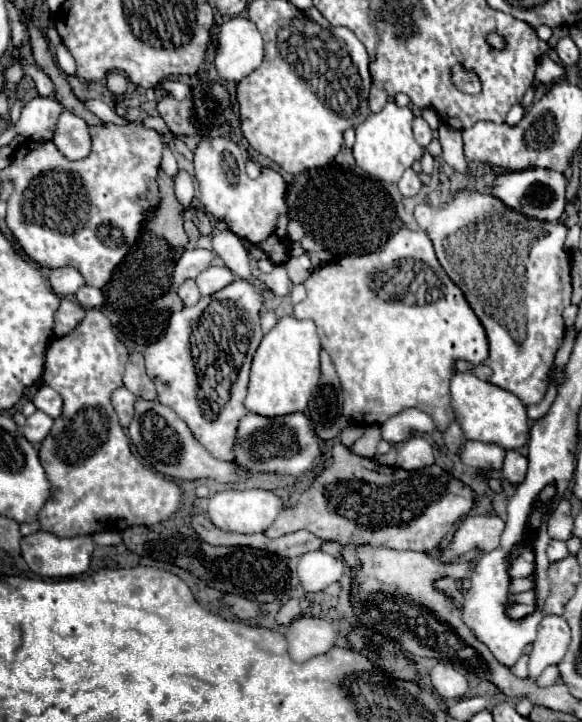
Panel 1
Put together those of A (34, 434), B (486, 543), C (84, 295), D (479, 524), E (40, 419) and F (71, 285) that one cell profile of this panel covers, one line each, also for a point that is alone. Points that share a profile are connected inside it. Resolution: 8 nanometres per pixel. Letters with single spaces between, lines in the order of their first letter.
A E
B D
C
F

